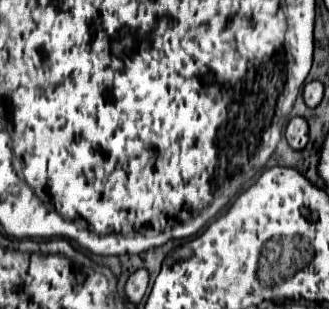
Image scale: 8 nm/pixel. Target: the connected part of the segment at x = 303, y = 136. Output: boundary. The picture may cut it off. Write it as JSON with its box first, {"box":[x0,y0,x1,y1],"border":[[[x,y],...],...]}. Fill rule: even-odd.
{"box":[285,117,309,149],"border":[[[291,117],[285,129],[285,139],[293,149],[303,149],[309,139],[309,127],[303,117]]]}

